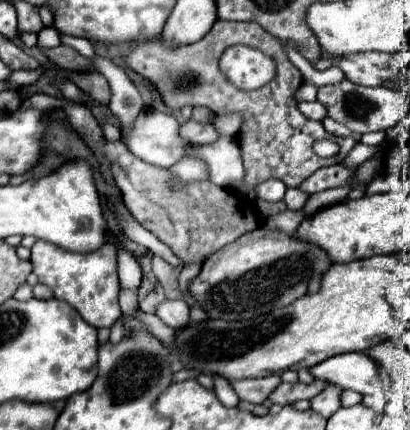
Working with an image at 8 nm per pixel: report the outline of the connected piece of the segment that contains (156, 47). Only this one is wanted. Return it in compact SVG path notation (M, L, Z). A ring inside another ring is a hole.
M215 22L205 38L201 38L191 46L181 46L181 48L165 48L161 40L155 38L153 42L145 42L145 46L135 46L135 50L127 56L127 64L137 74L155 84L155 88L163 96L163 102L171 110L179 110L183 106L207 106L215 114L225 114L225 112L243 114L239 146L243 150L241 154L243 154L245 178L243 184L239 186L239 192L243 194L245 200L253 200L253 188L271 178L283 180L287 188L299 188L301 182L307 180L315 170L339 164L347 156L347 152L355 146L355 140L351 136L347 138L331 136L325 132L321 122L307 120L297 110L293 94L297 86L301 86L303 76L289 62L279 40L269 32L265 32L257 22ZM233 44L253 46L273 56L277 60L277 78L269 82L269 86L263 86L261 90L253 92L243 92L233 88L233 84L227 82L227 78L221 74L217 66L223 50ZM323 138L339 144L337 156L321 158L313 152L313 144Z

